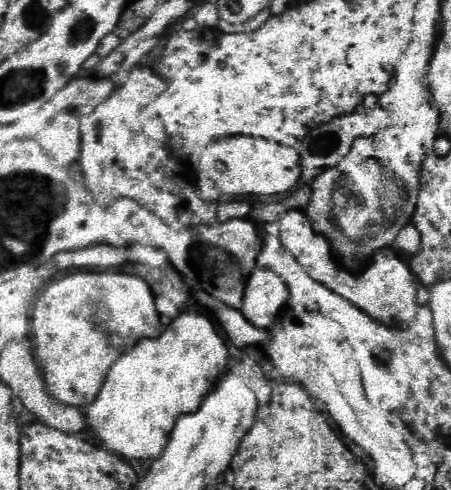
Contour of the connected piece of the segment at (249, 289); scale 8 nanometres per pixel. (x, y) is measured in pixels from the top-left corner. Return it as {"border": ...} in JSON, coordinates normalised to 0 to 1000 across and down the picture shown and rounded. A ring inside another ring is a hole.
{"border":[[[568,547],[545,580],[537,641],[563,665],[594,669],[639,616],[639,584],[599,547]]]}

